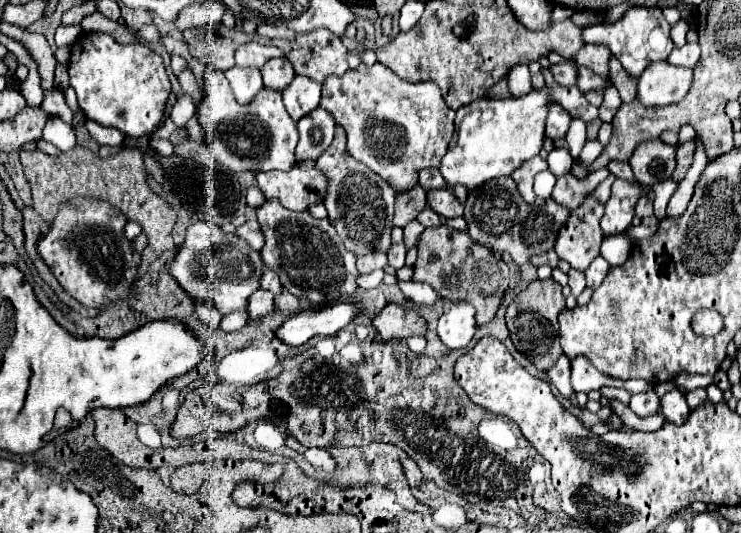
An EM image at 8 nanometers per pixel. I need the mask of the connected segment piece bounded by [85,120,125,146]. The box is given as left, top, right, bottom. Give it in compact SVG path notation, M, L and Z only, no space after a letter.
M87 120L85 122L89 134L103 146L121 146L123 144L123 134L119 134L119 130L113 130L113 128L107 128L107 126L99 126L97 122L91 122Z

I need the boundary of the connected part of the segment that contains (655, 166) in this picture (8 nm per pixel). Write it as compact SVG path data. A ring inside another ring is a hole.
M661 140L641 142L635 148L629 166L633 168L635 180L641 186L669 180L675 170L675 146L669 146Z

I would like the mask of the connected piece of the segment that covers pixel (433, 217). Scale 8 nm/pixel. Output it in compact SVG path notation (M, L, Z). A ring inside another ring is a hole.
M425 208L419 216L417 216L417 222L421 222L425 228L431 228L431 226L439 226L441 224L441 218L437 214L431 214L431 208Z

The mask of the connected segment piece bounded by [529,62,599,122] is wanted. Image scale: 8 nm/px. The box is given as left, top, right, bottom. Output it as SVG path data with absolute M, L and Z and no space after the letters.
M532 62L529 65L529 70L531 74L535 74L538 70L544 71L543 76L545 76L547 88L551 90L551 98L553 98L559 106L567 108L567 112L569 112L573 118L581 118L583 122L591 122L591 120L597 118L597 114L599 114L597 108L591 106L591 104L585 100L583 92L581 92L577 86L573 86L573 88L559 86L559 84L553 80L553 76L549 74L549 69L543 69L539 62Z

